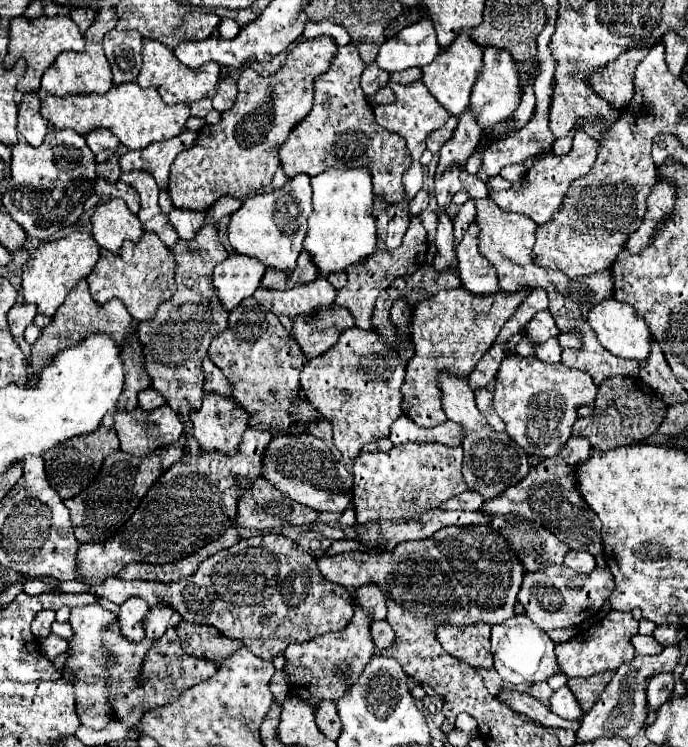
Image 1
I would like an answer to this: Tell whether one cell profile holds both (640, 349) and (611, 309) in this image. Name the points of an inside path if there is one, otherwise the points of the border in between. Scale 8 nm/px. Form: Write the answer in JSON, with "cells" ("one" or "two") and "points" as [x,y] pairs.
{"cells":"one","points":[[631,329]]}

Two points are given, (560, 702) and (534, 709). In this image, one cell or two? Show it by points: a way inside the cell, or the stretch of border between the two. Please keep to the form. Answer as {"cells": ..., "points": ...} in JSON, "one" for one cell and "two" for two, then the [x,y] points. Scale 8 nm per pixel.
{"cells":"two","points":[[549,706],[549,709],[560,718],[567,721],[580,720]]}

